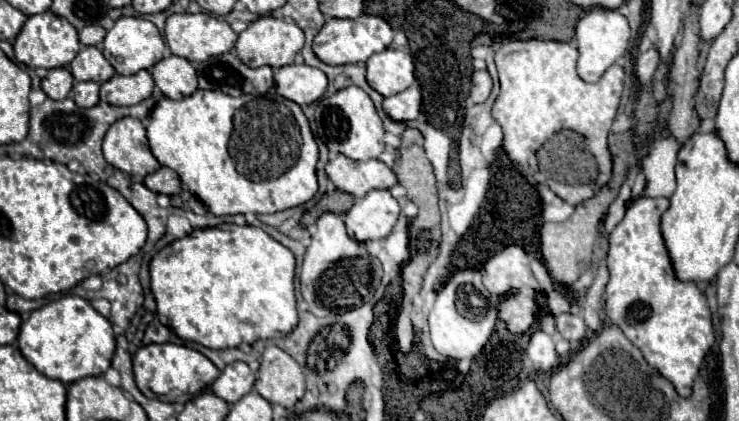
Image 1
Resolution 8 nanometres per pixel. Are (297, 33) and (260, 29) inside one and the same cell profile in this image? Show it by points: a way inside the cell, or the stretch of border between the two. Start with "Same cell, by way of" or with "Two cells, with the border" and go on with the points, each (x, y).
Same cell, by way of (277, 24), (265, 24)

